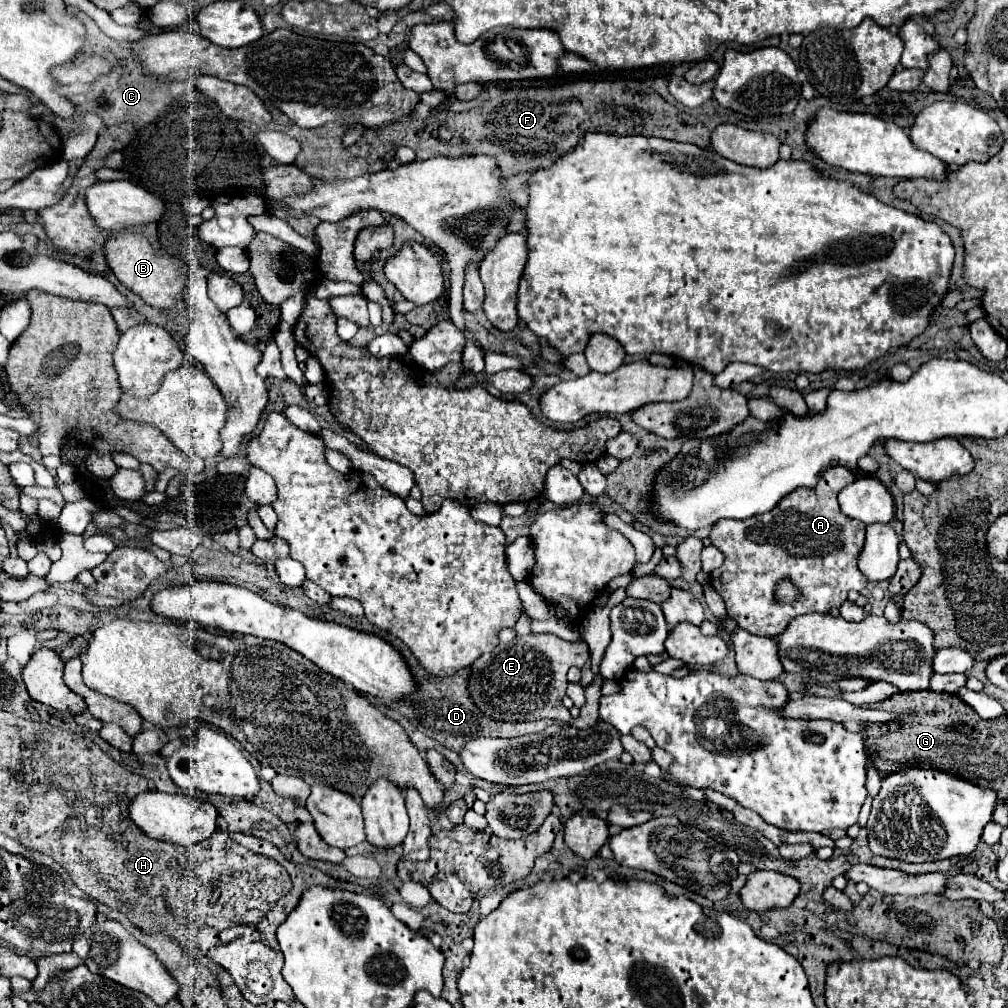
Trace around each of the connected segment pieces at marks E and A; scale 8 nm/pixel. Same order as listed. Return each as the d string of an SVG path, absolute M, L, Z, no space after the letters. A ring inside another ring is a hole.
M527 634L527 636L517 636L509 644L499 644L493 652L483 654L477 658L477 662L471 668L471 696L475 698L477 706L489 714L495 720L505 720L505 722L529 722L529 720L561 720L569 722L571 714L563 706L563 696L567 688L567 670L571 666L585 666L589 658L589 648L585 642L567 642L557 638L555 634Z
M835 466L823 472L819 486L815 490L795 490L795 494L783 498L771 514L759 514L755 518L745 518L745 520L719 520L713 530L711 530L711 542L725 554L725 562L719 570L711 572L713 588L723 596L727 614L745 630L751 634L761 634L761 636L777 636L787 630L787 624L807 612L829 612L833 606L841 606L847 600L849 590L863 590L869 580L861 574L857 566L857 558L863 550L865 542L865 524L859 520L853 520L845 514L839 512L839 502L837 494L843 486L851 484L855 480L855 474L847 468ZM779 578L791 578L799 588L801 588L801 598L799 602L791 604L781 604L775 606L773 602L773 586Z

